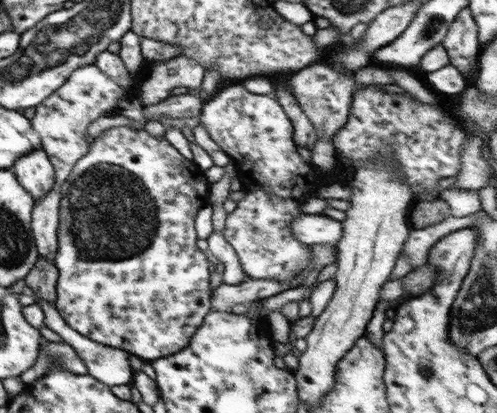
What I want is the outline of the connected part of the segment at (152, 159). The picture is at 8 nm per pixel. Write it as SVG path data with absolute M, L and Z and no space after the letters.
M127 126L113 127L108 130L105 130L103 134L100 134L98 138L90 141L90 146L88 152L80 158L79 161L76 161L76 164L73 166L73 169L70 171L68 178L63 182L63 185L60 187L60 218L58 225L58 250L54 254L54 259L52 262L54 266L57 266L58 269L58 278L57 278L57 299L55 302L55 307L58 309L60 316L66 321L68 326L71 326L76 332L82 334L85 338L93 340L98 344L110 346L112 348L116 348L118 350L126 350L126 352L130 352L131 355L135 355L139 357L145 362L152 362L157 360L157 358L162 358L166 356L170 356L172 354L178 353L180 350L187 348L190 343L190 339L194 337L194 333L196 333L196 329L202 324L204 317L208 312L211 311L211 295L212 290L210 289L210 268L208 267L208 262L210 260L210 256L207 252L200 251L196 242L198 242L198 232L195 229L195 216L197 212L204 207L210 207L209 198L209 187L210 183L206 180L204 176L204 171L200 169L193 160L188 160L183 154L180 154L174 146L170 145L170 142L166 140L166 138L153 138L144 130L144 128L136 127L130 128Z

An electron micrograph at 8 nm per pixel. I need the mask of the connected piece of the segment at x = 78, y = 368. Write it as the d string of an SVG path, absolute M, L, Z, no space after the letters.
M48 341L41 346L38 360L34 366L26 370L26 373L22 373L19 378L25 385L30 385L48 374L48 371L54 367L60 367L74 375L88 375L86 364L72 347L64 342Z

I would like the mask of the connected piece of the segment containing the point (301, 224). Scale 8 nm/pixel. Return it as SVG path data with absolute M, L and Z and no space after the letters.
M304 213L290 223L293 237L307 245L330 243L337 246L342 236L342 223L323 214Z

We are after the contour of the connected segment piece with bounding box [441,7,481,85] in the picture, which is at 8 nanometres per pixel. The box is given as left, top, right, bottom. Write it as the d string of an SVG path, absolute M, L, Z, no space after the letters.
M464 8L455 15L450 24L445 39L441 42L449 54L449 64L455 66L474 85L474 72L478 72L481 46L478 42L478 27L476 26L472 11Z

